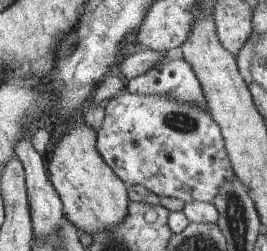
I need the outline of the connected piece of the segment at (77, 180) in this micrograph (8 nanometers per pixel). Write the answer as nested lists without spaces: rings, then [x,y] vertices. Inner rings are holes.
[[[82,116],[58,141],[48,164],[48,171],[64,203],[66,220],[73,222],[78,229],[95,235],[124,222],[131,204],[130,187],[104,160],[98,149],[98,132]]]

